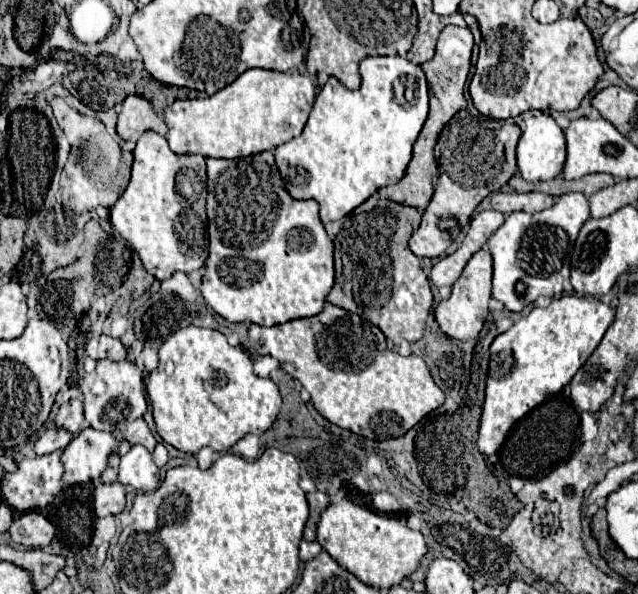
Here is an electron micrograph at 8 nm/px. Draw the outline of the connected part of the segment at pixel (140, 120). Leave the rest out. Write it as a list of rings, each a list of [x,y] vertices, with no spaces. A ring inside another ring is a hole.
[[[128,95],[122,103],[122,111],[118,115],[118,125],[116,131],[124,141],[136,141],[144,131],[156,131],[160,135],[168,133],[168,127],[164,119],[160,119],[150,101],[138,97],[138,95]]]

